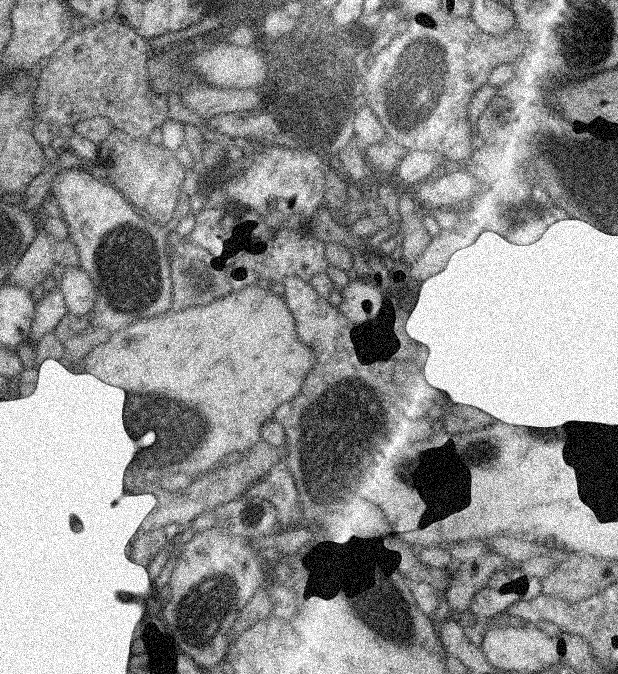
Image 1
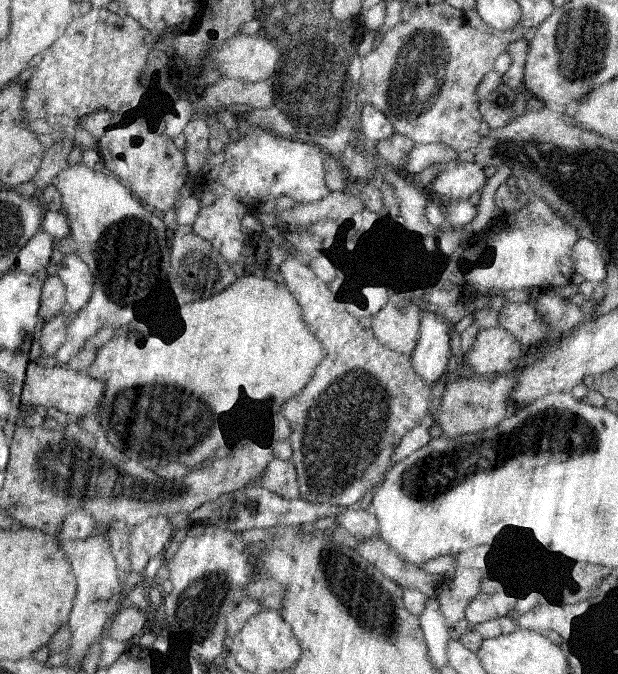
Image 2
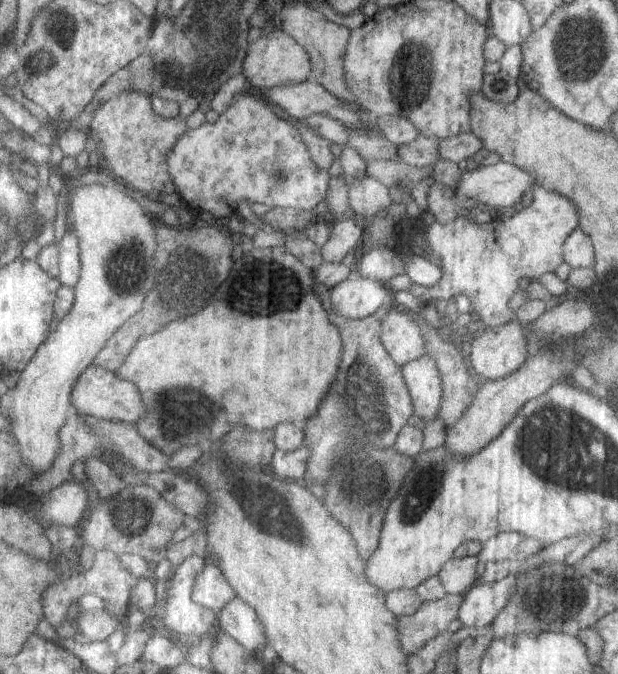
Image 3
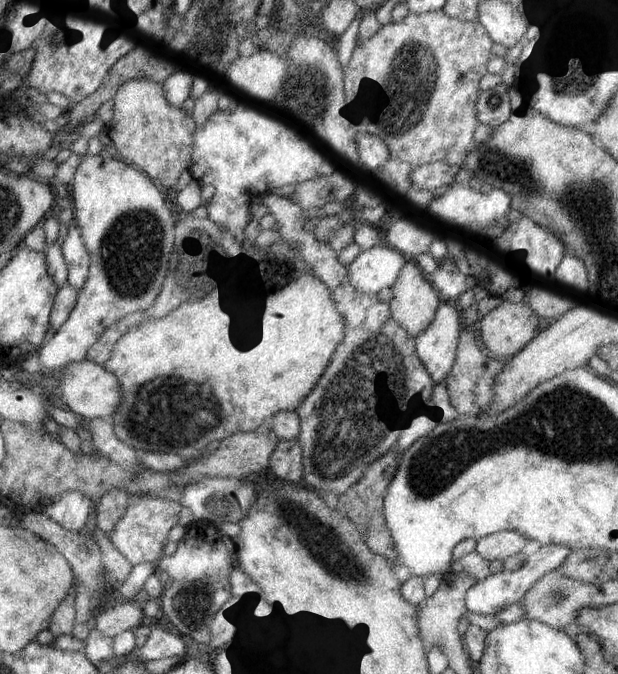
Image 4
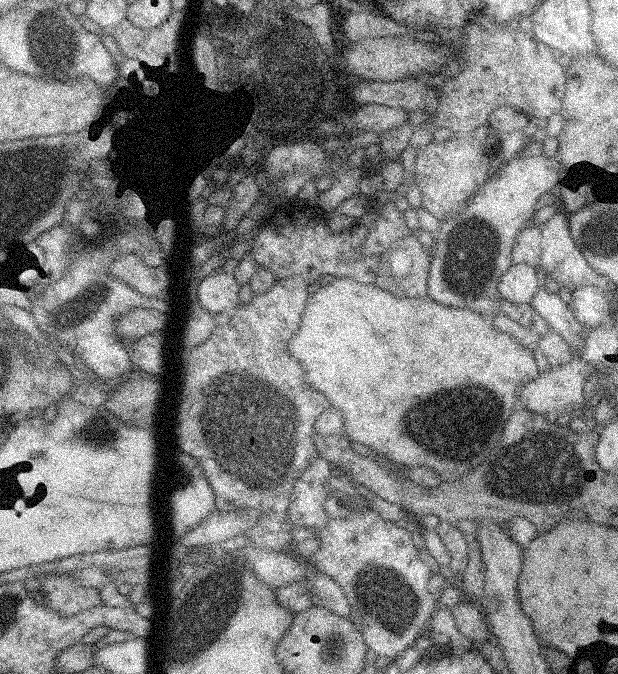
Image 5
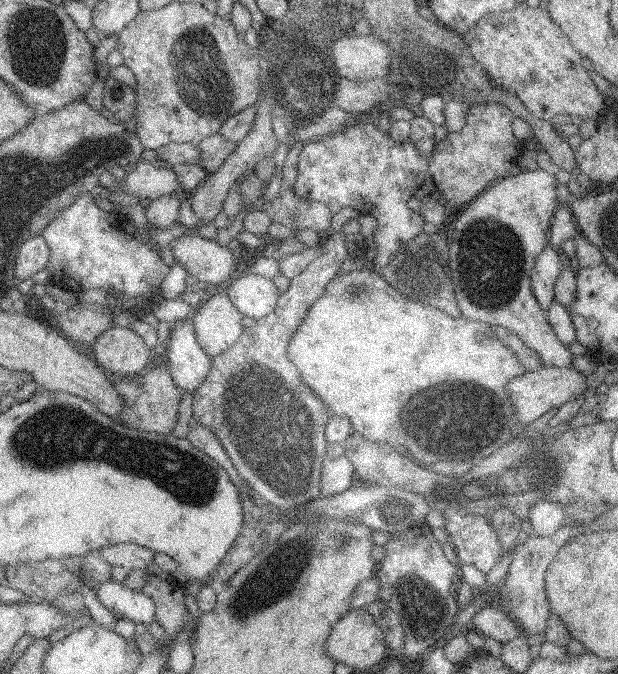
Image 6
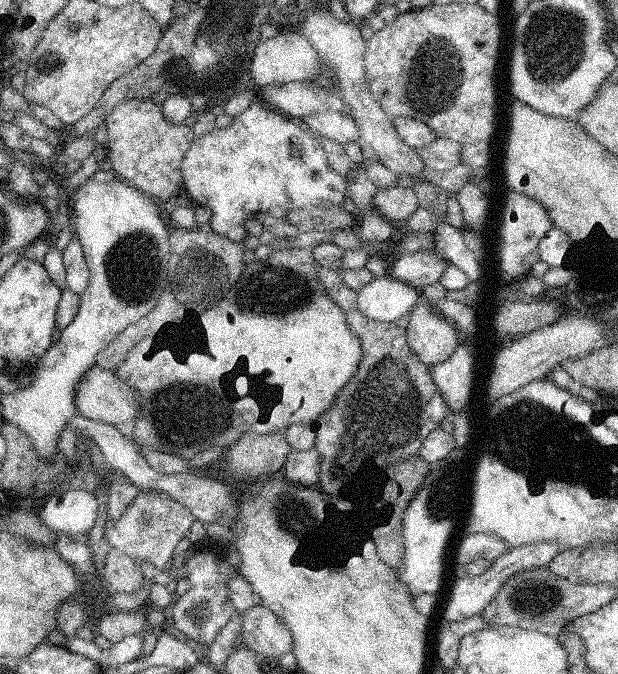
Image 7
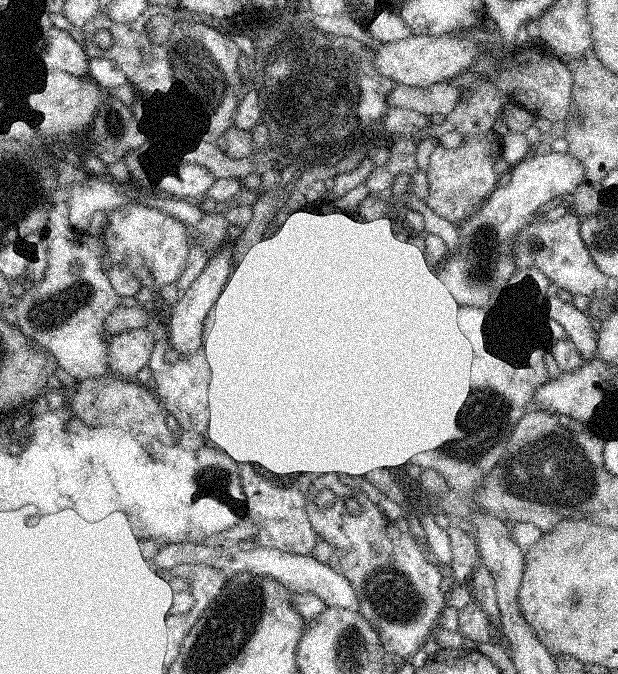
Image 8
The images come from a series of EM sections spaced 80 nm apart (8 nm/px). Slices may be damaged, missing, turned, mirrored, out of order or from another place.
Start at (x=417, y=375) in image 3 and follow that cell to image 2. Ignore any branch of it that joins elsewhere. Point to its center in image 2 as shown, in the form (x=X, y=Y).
(x=430, y=358)

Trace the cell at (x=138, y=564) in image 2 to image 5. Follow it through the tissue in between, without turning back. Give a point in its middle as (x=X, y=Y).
(x=456, y=545)

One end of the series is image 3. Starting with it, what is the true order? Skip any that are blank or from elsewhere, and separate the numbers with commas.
3, 7, 4, 6, 2, 1, 5, 8

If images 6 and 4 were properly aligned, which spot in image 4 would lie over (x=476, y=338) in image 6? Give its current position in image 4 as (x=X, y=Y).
(x=144, y=331)

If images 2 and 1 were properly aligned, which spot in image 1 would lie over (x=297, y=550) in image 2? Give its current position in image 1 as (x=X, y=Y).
(x=294, y=558)

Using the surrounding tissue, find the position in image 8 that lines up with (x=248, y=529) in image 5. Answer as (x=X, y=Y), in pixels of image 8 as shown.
(x=276, y=531)

